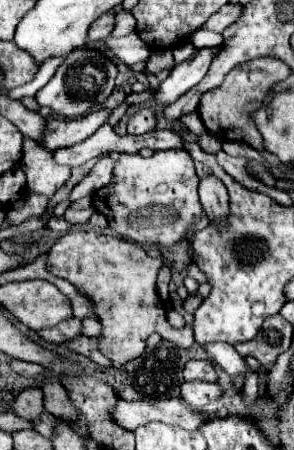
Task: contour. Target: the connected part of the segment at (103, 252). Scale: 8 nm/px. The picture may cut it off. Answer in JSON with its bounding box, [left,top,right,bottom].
[47,230,193,368]

